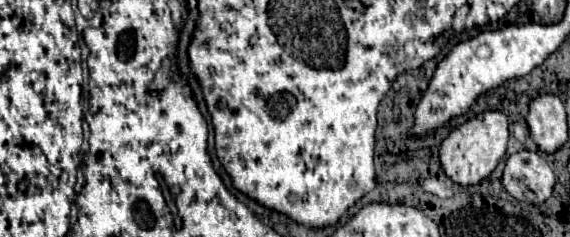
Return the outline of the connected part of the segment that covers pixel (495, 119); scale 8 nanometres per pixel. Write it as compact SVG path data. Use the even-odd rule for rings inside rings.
M483 112L459 128L455 128L441 144L439 148L439 162L443 172L461 186L471 186L479 184L485 180L499 164L499 160L505 156L507 150L507 140L509 140L509 130L507 130L507 116L503 112Z

